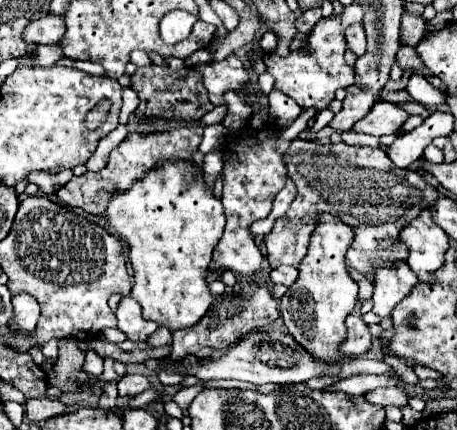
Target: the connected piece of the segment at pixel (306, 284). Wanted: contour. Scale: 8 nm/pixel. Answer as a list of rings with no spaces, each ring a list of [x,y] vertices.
[[[320,212],[316,230],[310,236],[308,254],[298,266],[298,280],[280,298],[280,314],[288,332],[314,358],[326,362],[342,358],[338,344],[346,336],[344,320],[358,304],[358,284],[350,278],[344,266],[344,256],[352,244],[352,236],[354,228],[350,224],[344,224],[328,212]]]

